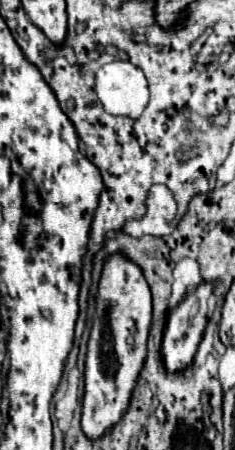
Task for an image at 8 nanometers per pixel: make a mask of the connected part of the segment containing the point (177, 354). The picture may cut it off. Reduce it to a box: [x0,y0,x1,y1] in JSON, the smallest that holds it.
[163,284,213,372]

